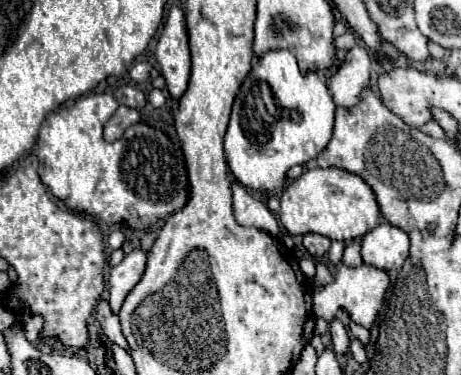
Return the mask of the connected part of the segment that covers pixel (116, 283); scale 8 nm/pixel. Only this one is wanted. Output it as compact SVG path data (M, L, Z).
M141 248L125 254L123 262L109 270L109 306L111 312L117 314L125 296L133 290L133 286L141 280L141 274L145 272L145 260L147 254L141 252Z

